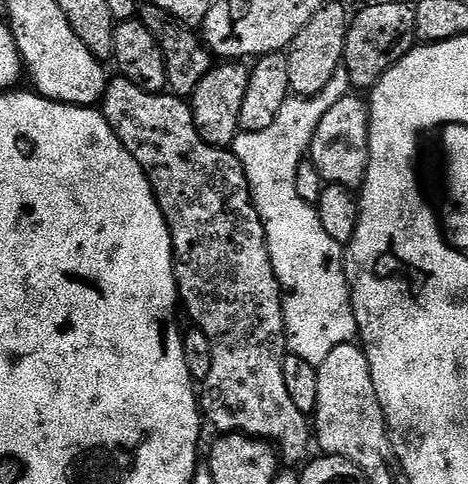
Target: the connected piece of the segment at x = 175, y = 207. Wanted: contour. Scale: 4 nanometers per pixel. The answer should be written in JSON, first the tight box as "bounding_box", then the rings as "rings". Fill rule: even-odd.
{"bounding_box":[99,76,311,463],"rings":[[[117,76],[110,81],[109,86],[105,89],[105,97],[99,103],[99,109],[111,124],[113,131],[116,132],[117,139],[123,144],[123,148],[127,148],[127,152],[131,152],[131,156],[135,156],[139,168],[143,168],[143,172],[149,177],[153,195],[157,197],[157,203],[163,212],[171,236],[173,275],[177,281],[177,296],[180,305],[183,307],[184,313],[185,310],[189,313],[189,318],[193,321],[190,323],[196,329],[201,330],[211,344],[211,372],[207,372],[207,380],[199,394],[199,405],[204,421],[208,425],[210,422],[217,429],[217,432],[247,434],[251,438],[264,438],[274,443],[279,451],[279,458],[282,463],[301,461],[301,463],[304,463],[310,457],[311,422],[305,413],[299,408],[295,408],[295,400],[291,400],[291,396],[287,392],[287,383],[283,380],[283,360],[287,353],[287,343],[285,341],[285,317],[283,316],[283,304],[281,303],[281,289],[269,259],[265,229],[261,223],[257,205],[253,203],[253,194],[249,190],[249,181],[243,172],[243,164],[233,154],[232,149],[221,149],[204,142],[203,136],[198,132],[193,119],[192,105],[186,99],[179,98],[172,92],[152,94],[143,88],[139,88],[131,80]]]}

